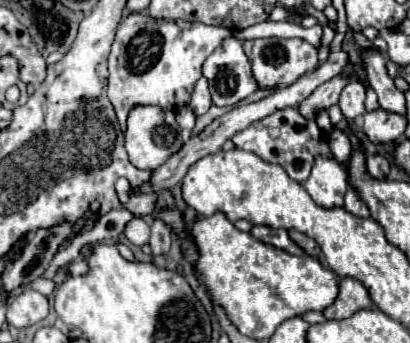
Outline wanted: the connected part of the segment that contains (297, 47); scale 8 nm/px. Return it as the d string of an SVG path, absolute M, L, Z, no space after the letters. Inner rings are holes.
M254 39L244 41L244 53L252 61L252 73L260 87L274 89L274 87L288 87L298 77L302 77L308 71L314 71L318 65L318 51L314 45L310 45L304 39Z

